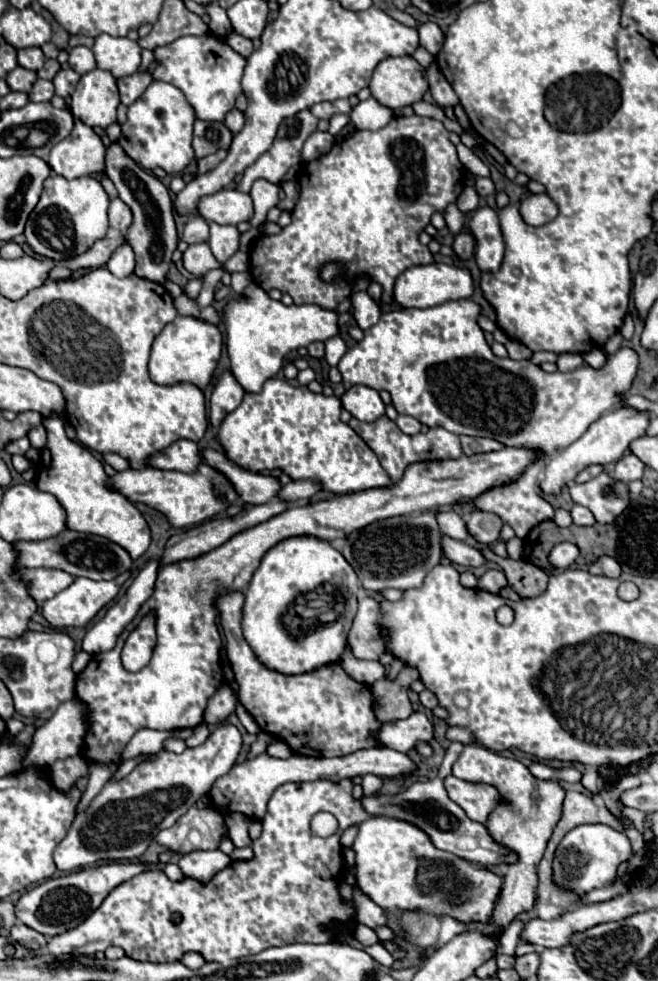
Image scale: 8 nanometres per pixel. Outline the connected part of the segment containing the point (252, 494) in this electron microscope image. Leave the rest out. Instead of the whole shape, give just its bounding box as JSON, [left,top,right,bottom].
[203,449,281,505]

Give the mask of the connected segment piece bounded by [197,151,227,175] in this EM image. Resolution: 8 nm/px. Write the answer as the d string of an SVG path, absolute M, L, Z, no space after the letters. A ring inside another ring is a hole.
M217 151L213 155L207 155L205 159L197 159L197 175L203 175L205 171L211 171L213 167L217 167L221 163L221 159L225 159L225 151Z

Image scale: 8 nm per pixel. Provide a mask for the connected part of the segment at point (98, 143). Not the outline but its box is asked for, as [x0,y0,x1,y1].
[47,121,105,179]

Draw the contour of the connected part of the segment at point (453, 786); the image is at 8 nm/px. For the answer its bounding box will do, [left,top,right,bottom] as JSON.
[445,775,505,823]

